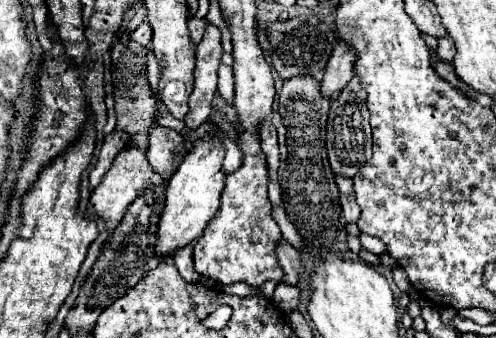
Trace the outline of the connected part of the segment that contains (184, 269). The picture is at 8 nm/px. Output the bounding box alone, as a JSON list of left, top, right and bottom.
[174,246,200,282]

